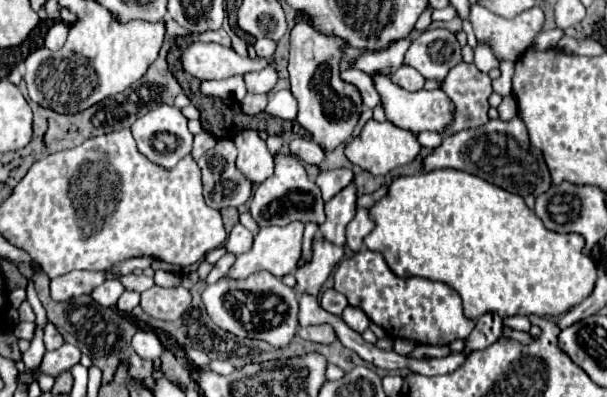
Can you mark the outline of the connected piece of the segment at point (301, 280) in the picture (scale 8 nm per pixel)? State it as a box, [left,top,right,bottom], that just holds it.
[295,236,343,294]

